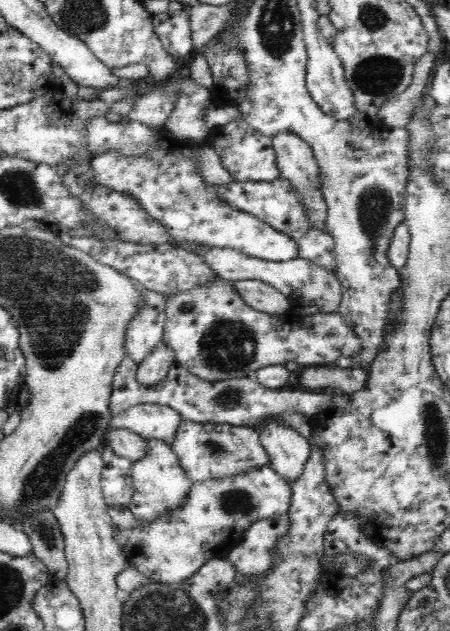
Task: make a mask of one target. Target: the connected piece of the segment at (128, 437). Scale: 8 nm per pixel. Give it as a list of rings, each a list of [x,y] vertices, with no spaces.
[[[110,428],[106,435],[106,445],[114,451],[115,455],[140,462],[148,452],[147,441],[136,433],[119,428]]]

